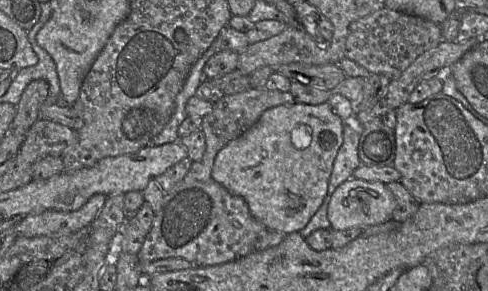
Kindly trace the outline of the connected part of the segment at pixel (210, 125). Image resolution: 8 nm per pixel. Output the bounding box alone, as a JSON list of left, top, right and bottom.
[183,87,296,182]

